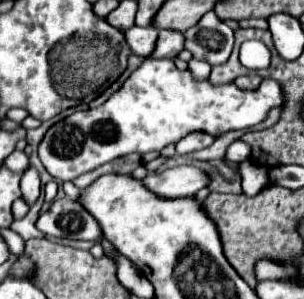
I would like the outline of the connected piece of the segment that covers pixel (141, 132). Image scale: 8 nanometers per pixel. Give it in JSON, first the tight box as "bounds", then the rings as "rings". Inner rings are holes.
{"bounds":[38,58,282,182],"rings":[[[146,58],[102,106],[74,112],[54,124],[40,142],[38,156],[56,180],[66,182],[118,156],[162,150],[192,132],[206,132],[218,138],[230,130],[248,130],[266,120],[268,112],[280,104],[282,90],[272,78],[264,78],[256,90],[242,90],[234,82],[212,84],[210,78],[196,82],[190,70],[178,70],[170,58]]]}

